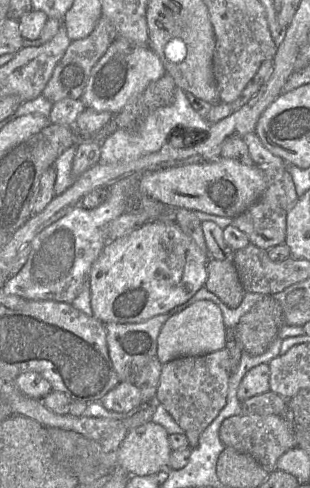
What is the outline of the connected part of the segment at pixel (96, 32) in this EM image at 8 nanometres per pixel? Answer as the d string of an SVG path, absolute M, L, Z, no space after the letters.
M102 16L89 36L71 41L64 56L57 63L50 80L42 92L42 96L51 103L67 98L81 99L92 68L116 38L117 32L114 26L107 18Z

